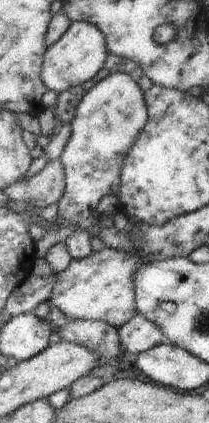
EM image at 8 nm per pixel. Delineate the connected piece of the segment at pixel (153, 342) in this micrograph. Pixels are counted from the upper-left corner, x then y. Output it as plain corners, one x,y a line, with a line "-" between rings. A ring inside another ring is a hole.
137,314
130,322
119,328
119,336
124,350
136,355
171,343
156,324
148,321
140,314

